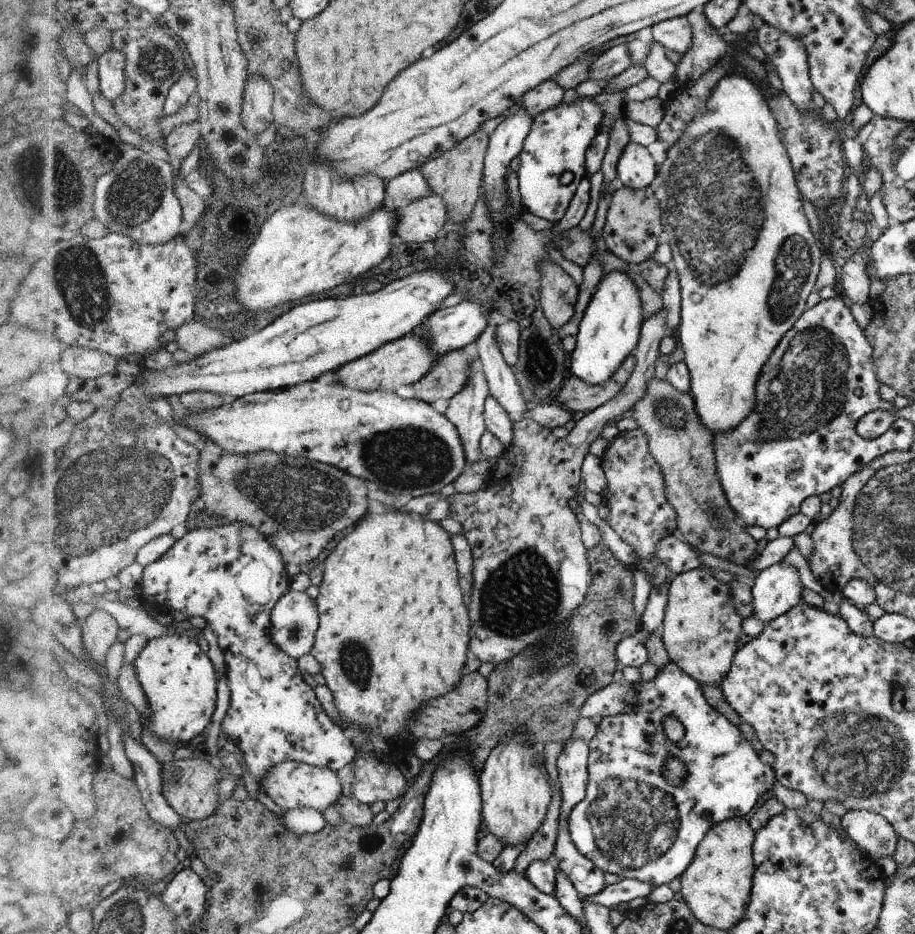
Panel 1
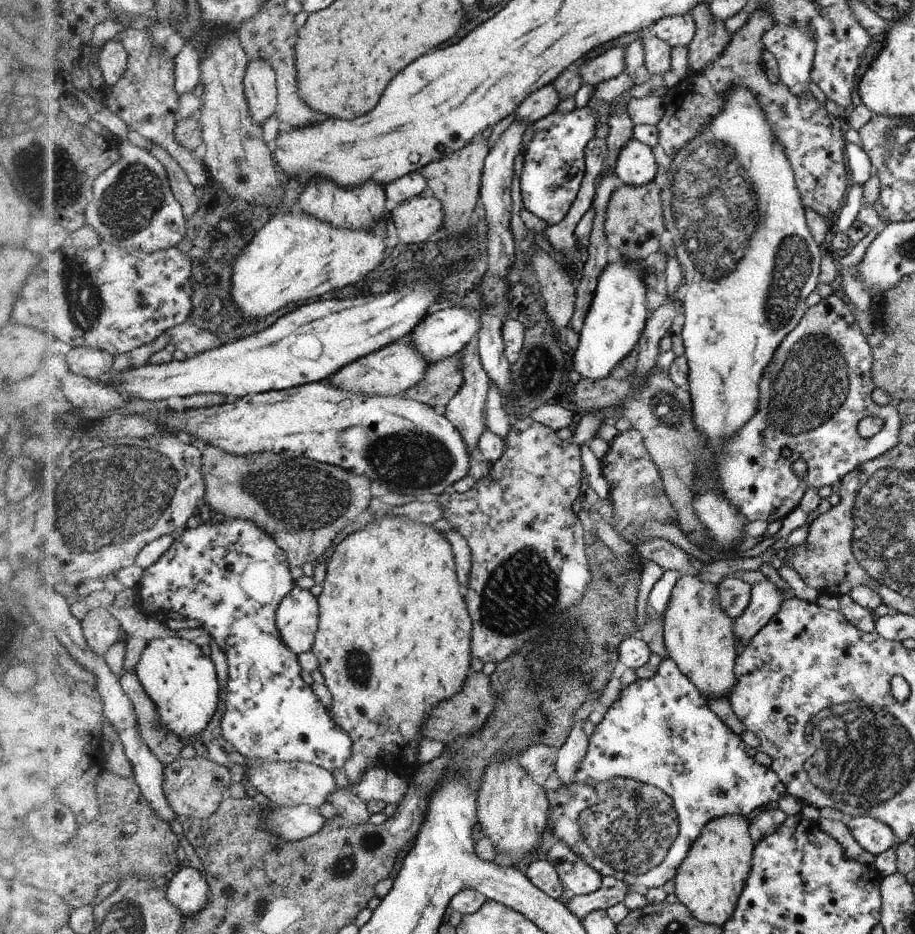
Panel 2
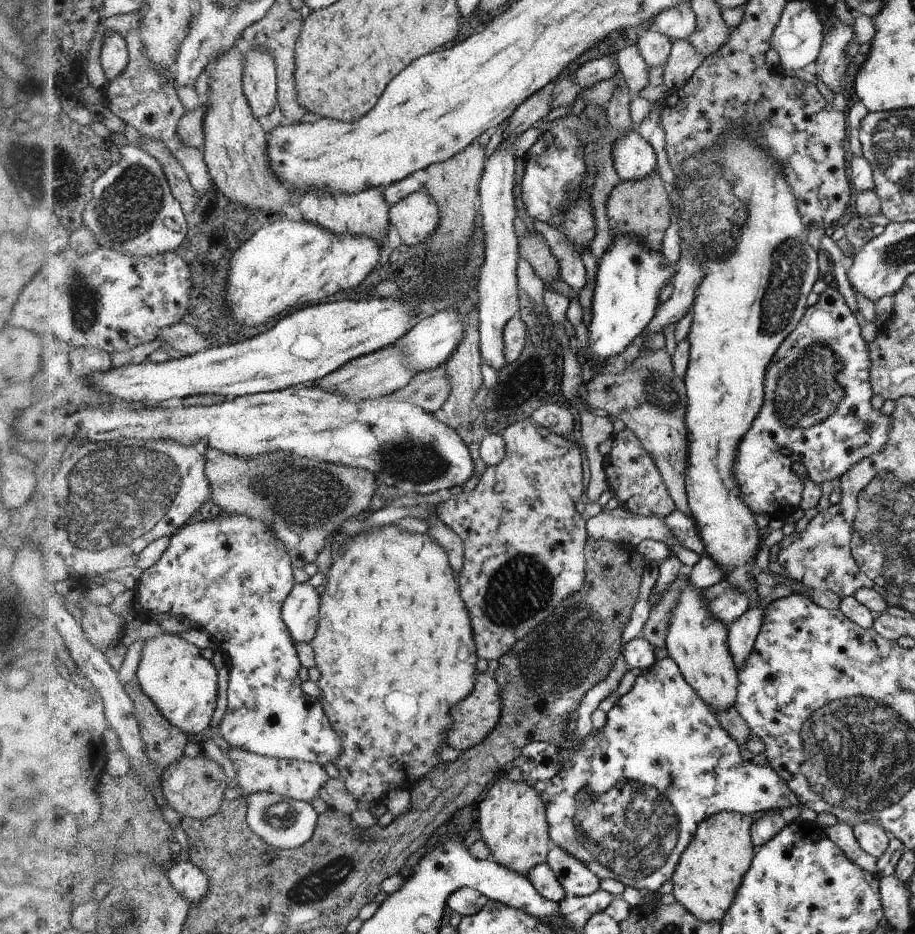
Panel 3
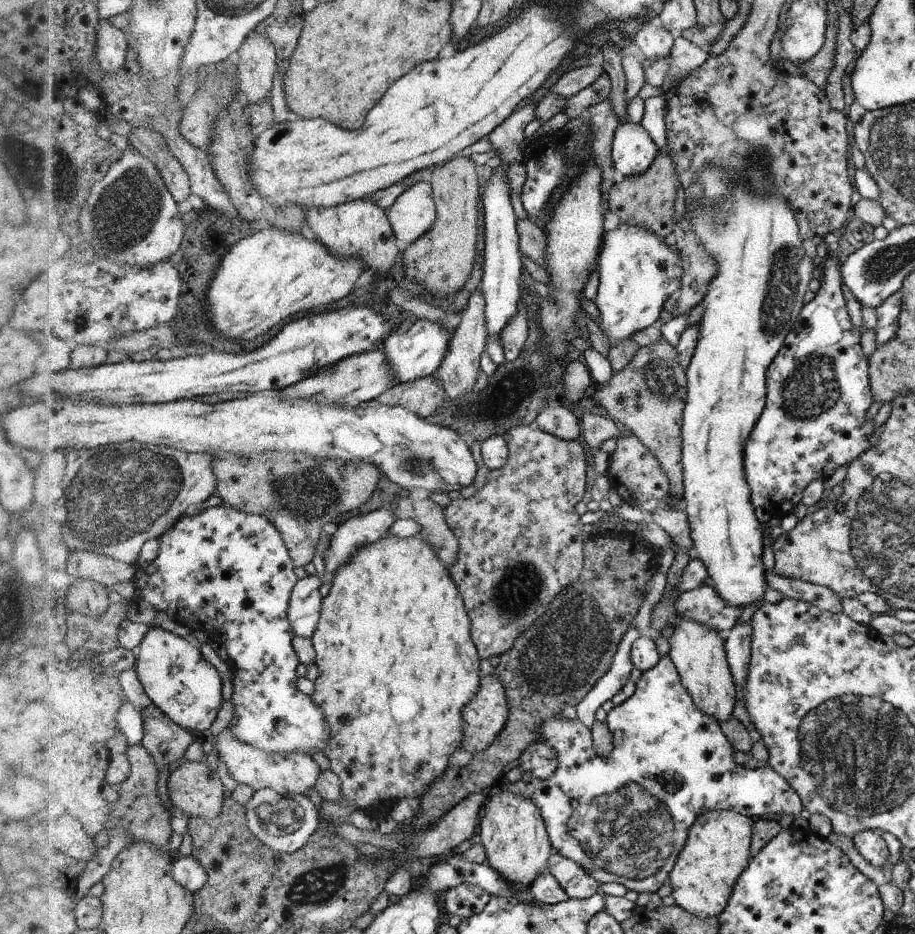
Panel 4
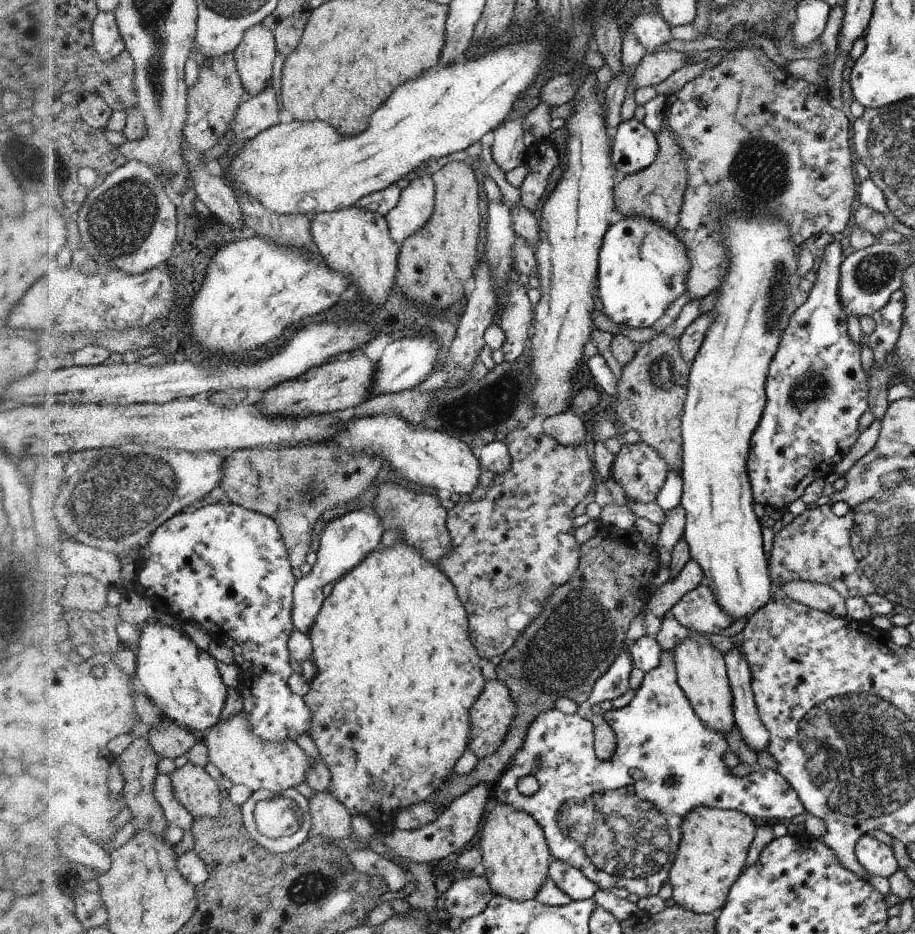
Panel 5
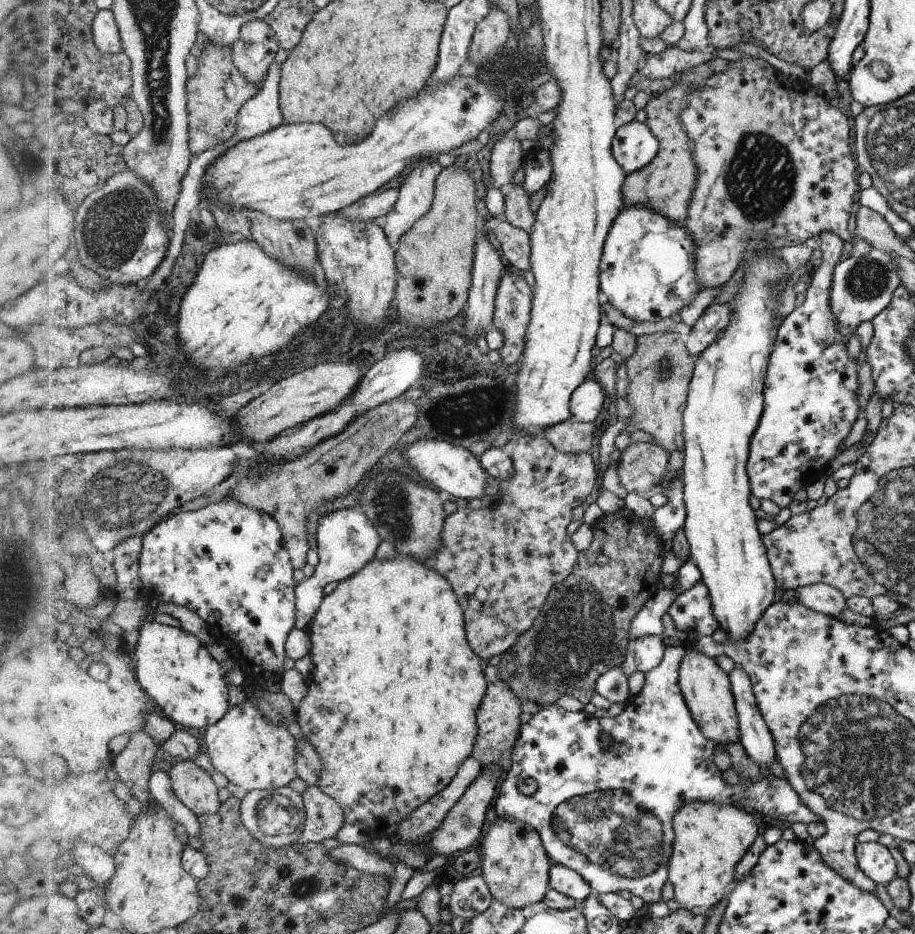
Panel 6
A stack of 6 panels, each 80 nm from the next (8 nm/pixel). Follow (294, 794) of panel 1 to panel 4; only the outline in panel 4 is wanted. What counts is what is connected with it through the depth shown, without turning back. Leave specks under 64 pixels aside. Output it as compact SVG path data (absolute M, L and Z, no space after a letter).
M230 727L215 735L217 737L215 748L218 749L219 758L227 766L231 777L239 784L250 786L254 791L272 788L280 792L285 798L292 794L308 796L309 790L316 788L316 780L323 775L320 766L308 754L302 754L302 752L292 752L292 754L266 752L248 744L248 742L242 742Z

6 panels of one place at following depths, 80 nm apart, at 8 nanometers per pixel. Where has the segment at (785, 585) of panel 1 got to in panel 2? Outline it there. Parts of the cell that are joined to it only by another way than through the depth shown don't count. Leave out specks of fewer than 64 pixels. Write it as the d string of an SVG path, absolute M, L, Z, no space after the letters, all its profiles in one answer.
M769 578L751 588L748 608L735 619L734 632L739 649L747 646L770 623L789 596L770 582Z

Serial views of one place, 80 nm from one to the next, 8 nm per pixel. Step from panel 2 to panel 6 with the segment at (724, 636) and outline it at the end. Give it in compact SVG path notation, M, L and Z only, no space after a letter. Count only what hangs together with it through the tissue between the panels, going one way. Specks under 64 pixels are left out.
M688 649L679 666L679 687L691 709L691 717L706 737L715 740L719 747L739 742L739 717L731 679L720 669L716 659Z

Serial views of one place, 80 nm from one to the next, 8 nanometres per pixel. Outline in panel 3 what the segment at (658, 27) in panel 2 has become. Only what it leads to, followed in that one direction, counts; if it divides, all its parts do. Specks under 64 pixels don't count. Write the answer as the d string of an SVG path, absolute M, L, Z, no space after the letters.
M680 4L678 8L668 8L662 15L654 20L654 28L668 36L672 43L678 40L687 40L696 29L696 16L691 6Z

